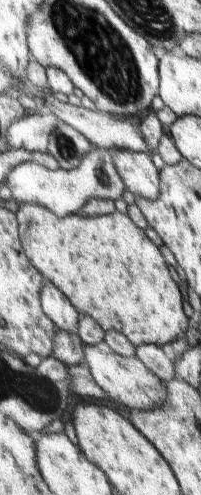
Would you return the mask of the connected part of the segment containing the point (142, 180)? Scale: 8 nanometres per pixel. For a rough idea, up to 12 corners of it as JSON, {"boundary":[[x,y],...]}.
{"boundary":[[111,149],[116,171],[134,196],[154,200],[159,172],[150,155]]}

